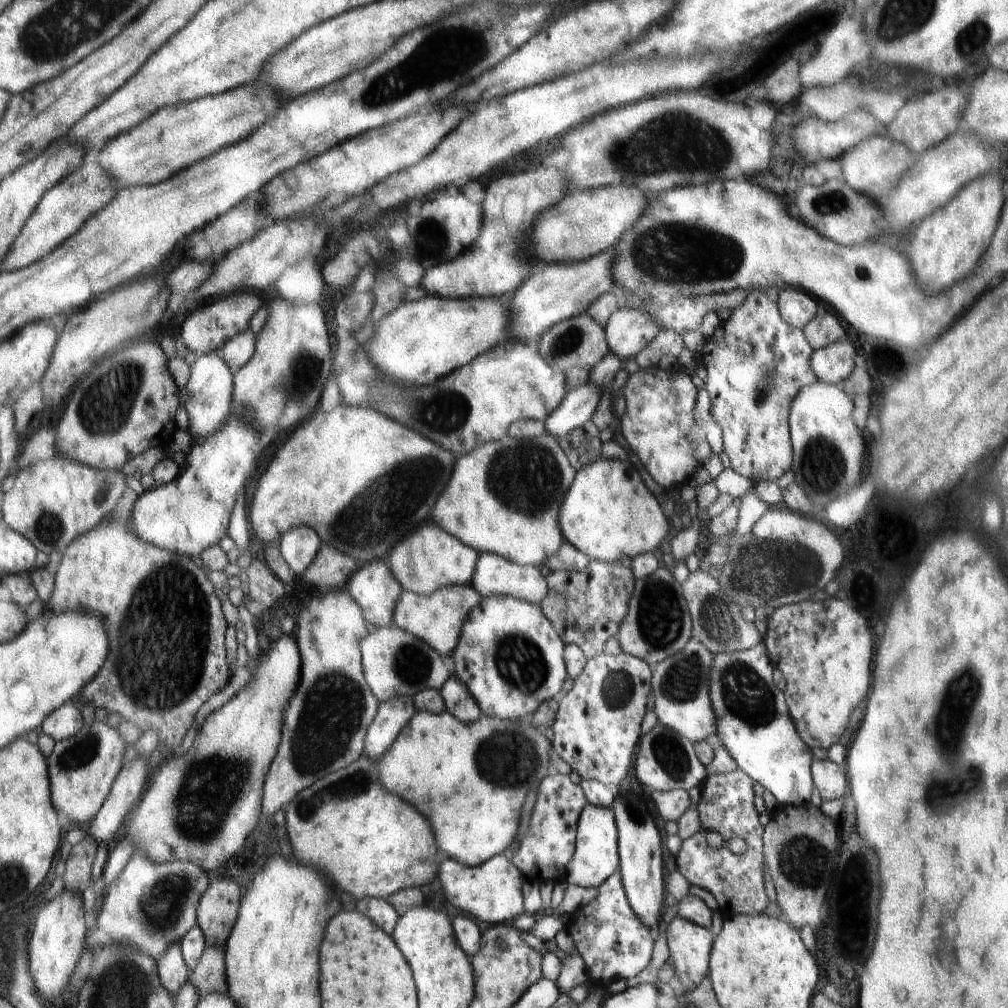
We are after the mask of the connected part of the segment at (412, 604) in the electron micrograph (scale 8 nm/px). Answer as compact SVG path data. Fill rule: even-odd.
M470 584L452 585L438 589L431 595L419 595L412 591L402 592L394 610L393 626L413 634L429 644L442 658L452 656L469 612L480 602L481 594Z

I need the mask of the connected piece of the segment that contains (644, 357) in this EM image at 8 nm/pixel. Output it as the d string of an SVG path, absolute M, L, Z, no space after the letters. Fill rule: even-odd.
M662 329L652 340L646 345L632 361L631 368L646 368L648 363L657 361L663 354L670 354L678 357L682 348L684 348L682 337L677 332Z

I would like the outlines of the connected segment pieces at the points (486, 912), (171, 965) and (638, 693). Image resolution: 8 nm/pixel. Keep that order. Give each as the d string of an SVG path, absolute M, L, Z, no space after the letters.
M504 854L489 858L475 867L466 866L454 859L442 858L440 884L449 903L486 924L508 924L524 912L522 876L517 865L512 864Z
M179 944L170 945L157 962L161 982L167 991L172 992L174 998L178 991L189 982L190 977L190 971L184 962Z
M624 652L618 656L607 655L588 659L583 671L567 688L566 694L558 700L557 715L551 726L554 731L553 747L560 758L578 772L582 779L597 780L612 790L618 789L622 780L628 776L634 760L634 748L640 740L640 726L646 714L646 702L650 696L649 663Z

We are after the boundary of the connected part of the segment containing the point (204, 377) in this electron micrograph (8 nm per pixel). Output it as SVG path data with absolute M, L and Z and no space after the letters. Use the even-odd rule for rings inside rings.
M217 352L198 354L190 370L185 396L185 407L189 416L187 432L193 440L205 439L218 431L232 414L234 374Z

